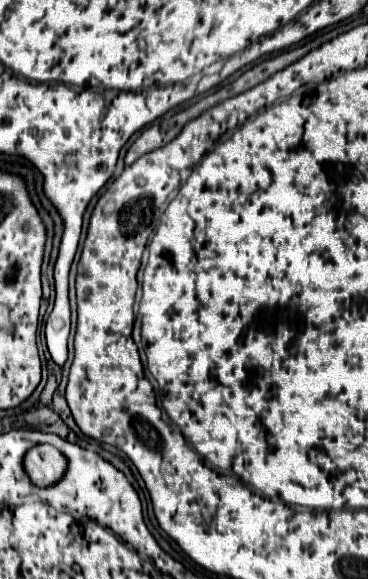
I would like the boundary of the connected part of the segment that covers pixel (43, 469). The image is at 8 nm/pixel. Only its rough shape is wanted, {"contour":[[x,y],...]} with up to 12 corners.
{"contour":[[51,444],[25,454],[23,468],[35,486],[65,476],[67,460]]}

